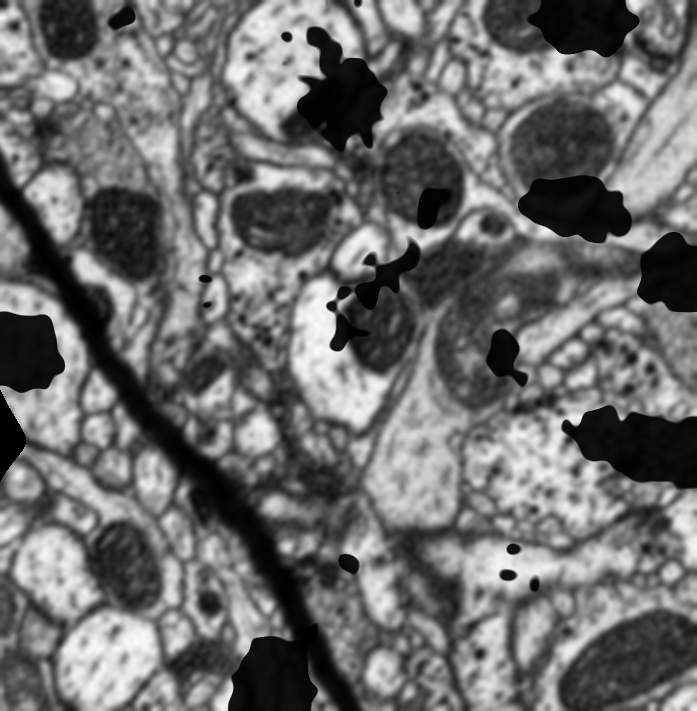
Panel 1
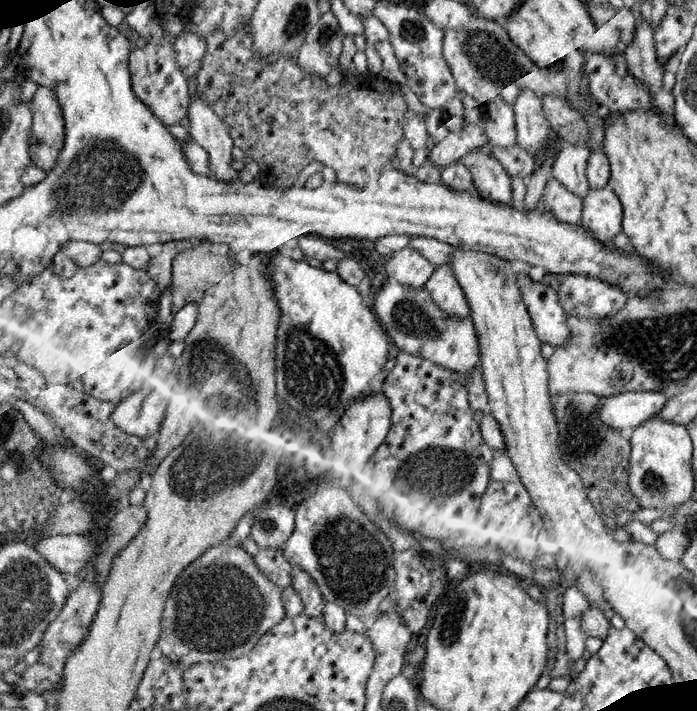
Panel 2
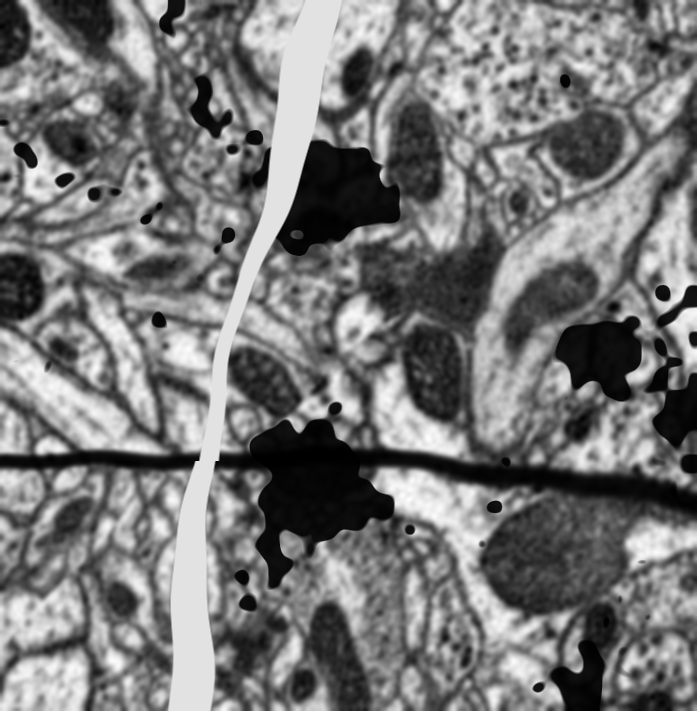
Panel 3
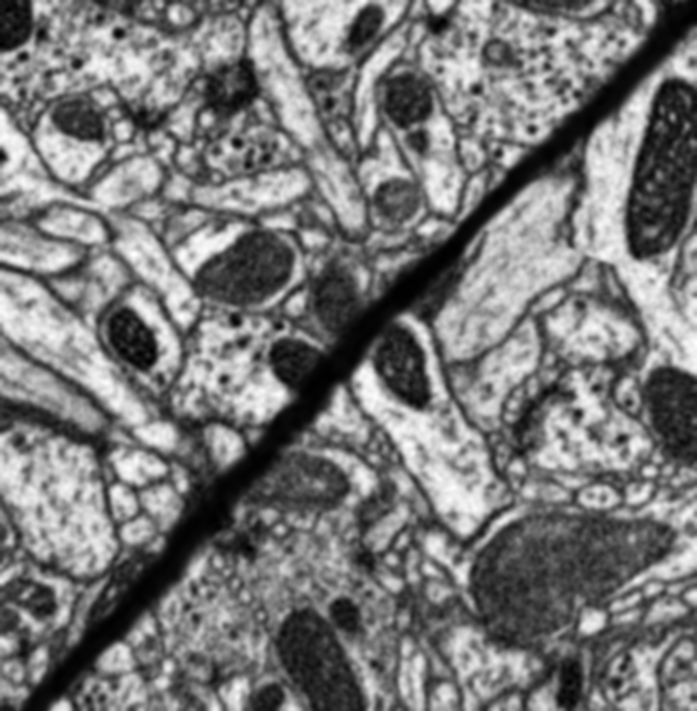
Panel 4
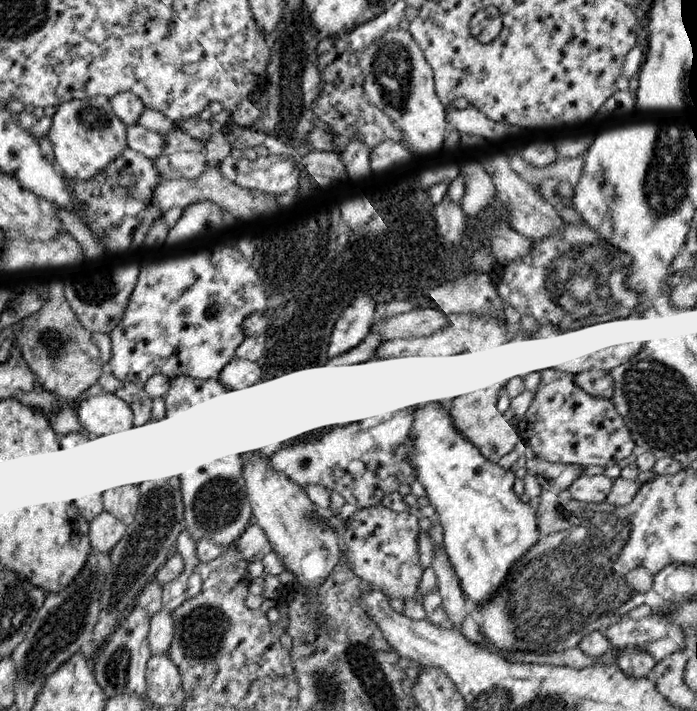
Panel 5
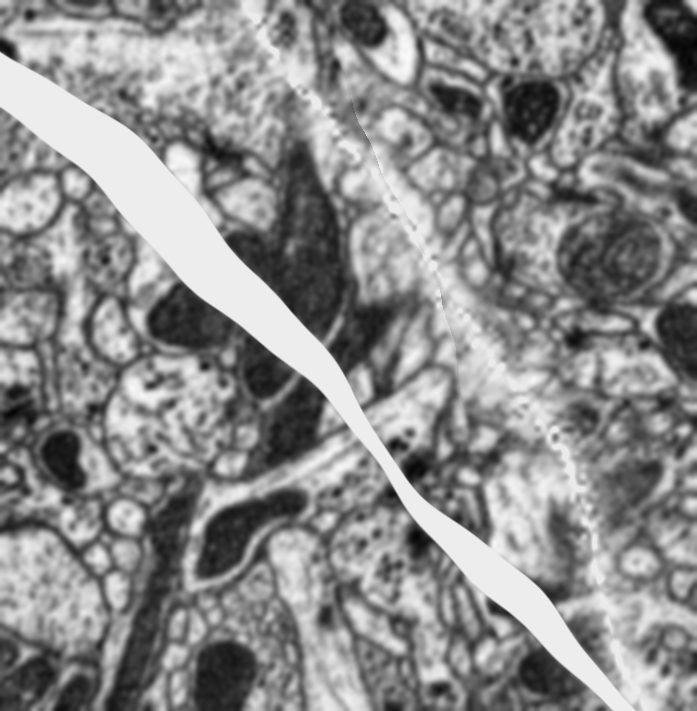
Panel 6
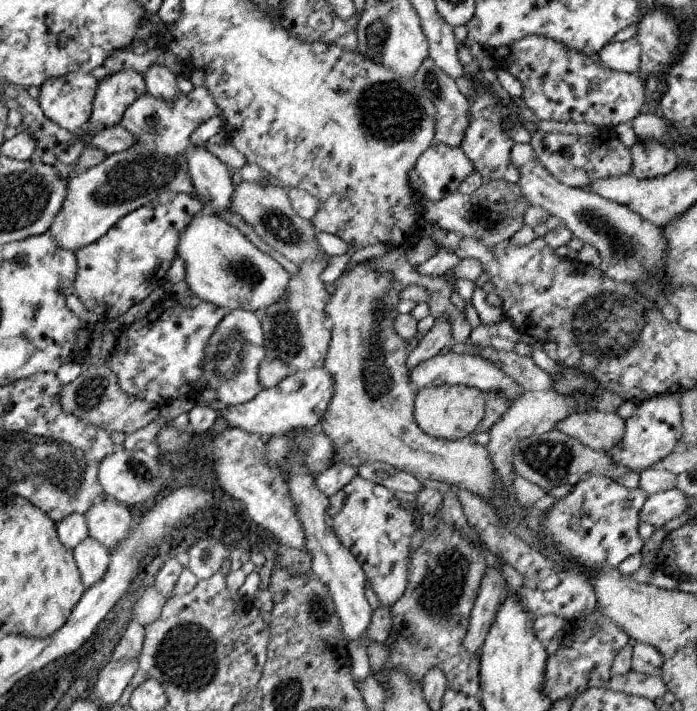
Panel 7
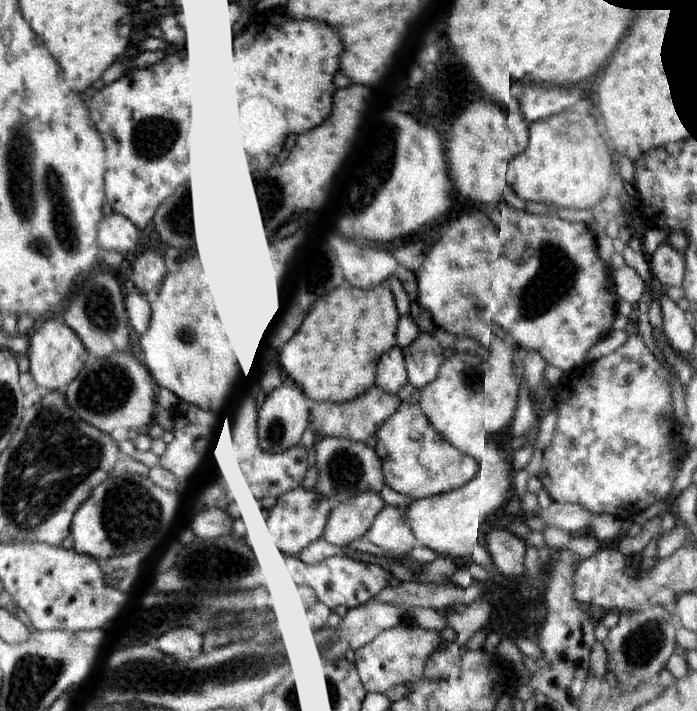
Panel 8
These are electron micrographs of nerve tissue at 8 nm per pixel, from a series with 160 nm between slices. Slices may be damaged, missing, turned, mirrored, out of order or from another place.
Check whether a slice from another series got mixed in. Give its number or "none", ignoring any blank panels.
8

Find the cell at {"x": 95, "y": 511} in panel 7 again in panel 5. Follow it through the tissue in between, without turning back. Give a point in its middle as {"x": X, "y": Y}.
{"x": 121, "y": 502}

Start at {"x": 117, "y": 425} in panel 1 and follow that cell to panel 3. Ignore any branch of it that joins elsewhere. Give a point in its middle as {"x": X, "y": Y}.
{"x": 65, "y": 481}

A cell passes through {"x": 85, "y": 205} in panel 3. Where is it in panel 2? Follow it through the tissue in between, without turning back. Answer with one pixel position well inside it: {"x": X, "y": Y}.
{"x": 682, "y": 408}

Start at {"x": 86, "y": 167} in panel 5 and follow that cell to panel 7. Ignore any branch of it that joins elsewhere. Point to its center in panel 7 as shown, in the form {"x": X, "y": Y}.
{"x": 67, "y": 100}

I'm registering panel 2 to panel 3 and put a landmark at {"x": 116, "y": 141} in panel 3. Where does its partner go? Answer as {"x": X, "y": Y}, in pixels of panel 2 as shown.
{"x": 615, "y": 511}

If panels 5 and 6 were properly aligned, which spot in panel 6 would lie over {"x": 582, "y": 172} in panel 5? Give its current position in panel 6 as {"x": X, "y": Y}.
{"x": 592, "y": 166}

